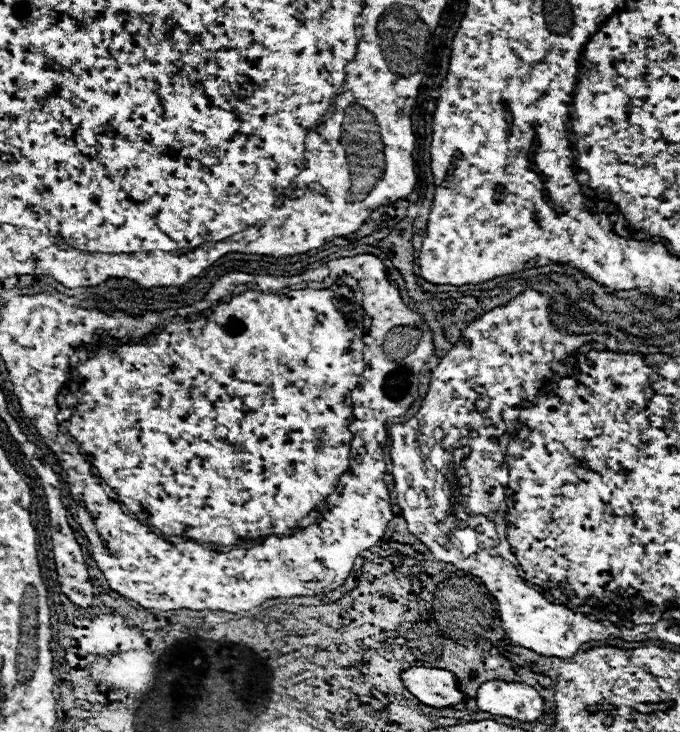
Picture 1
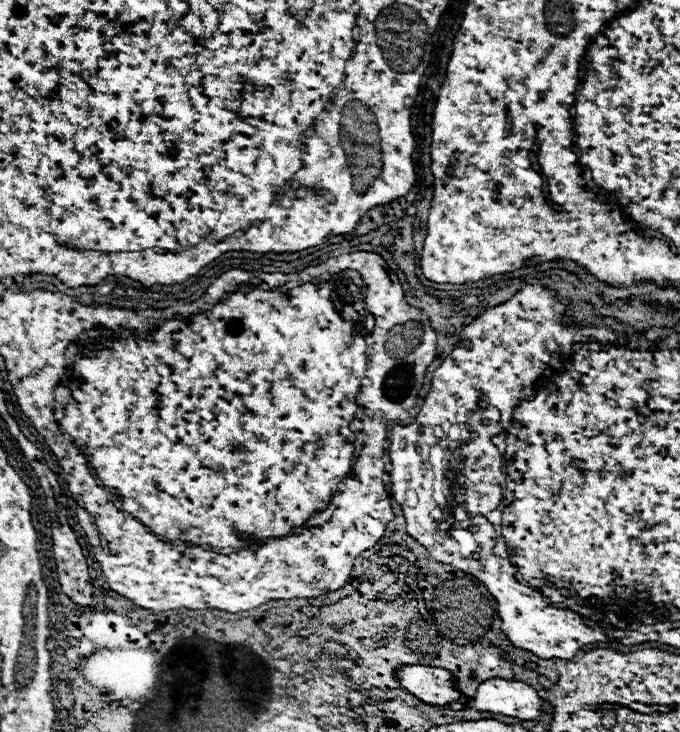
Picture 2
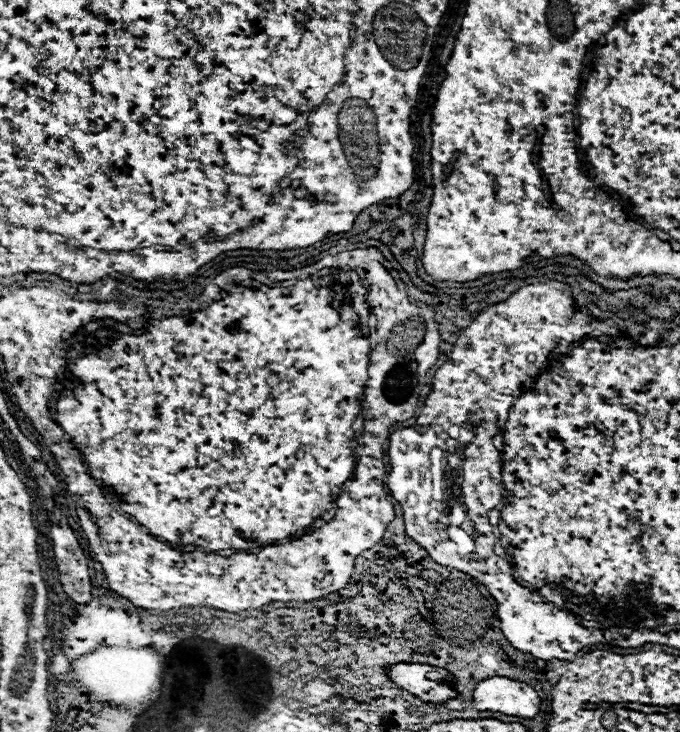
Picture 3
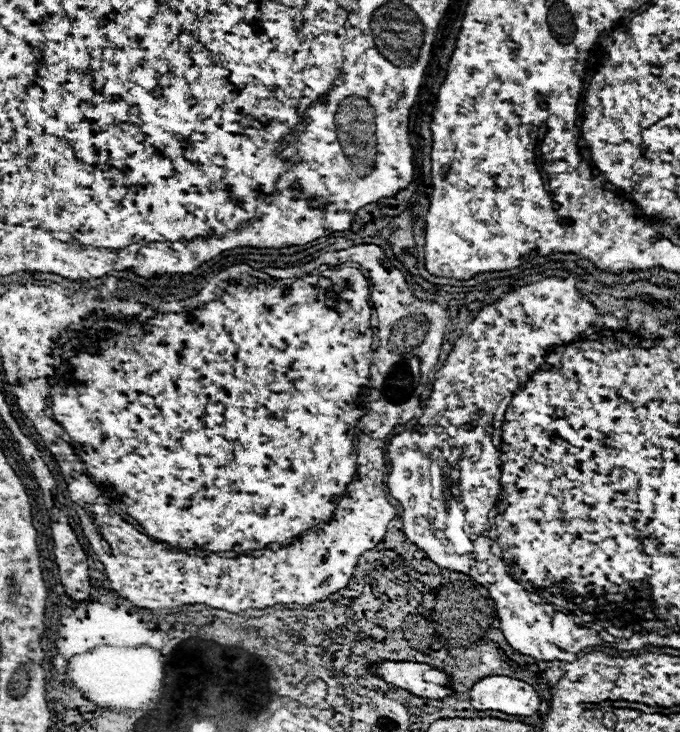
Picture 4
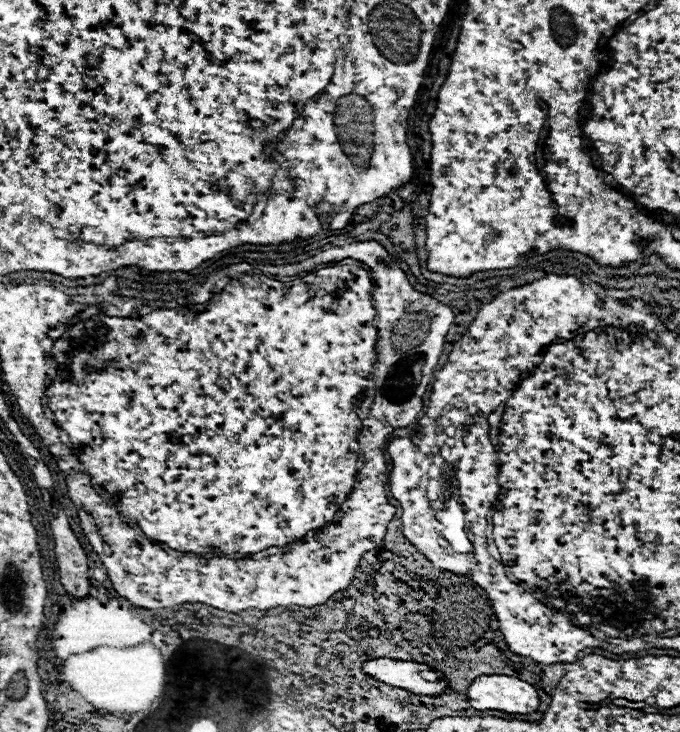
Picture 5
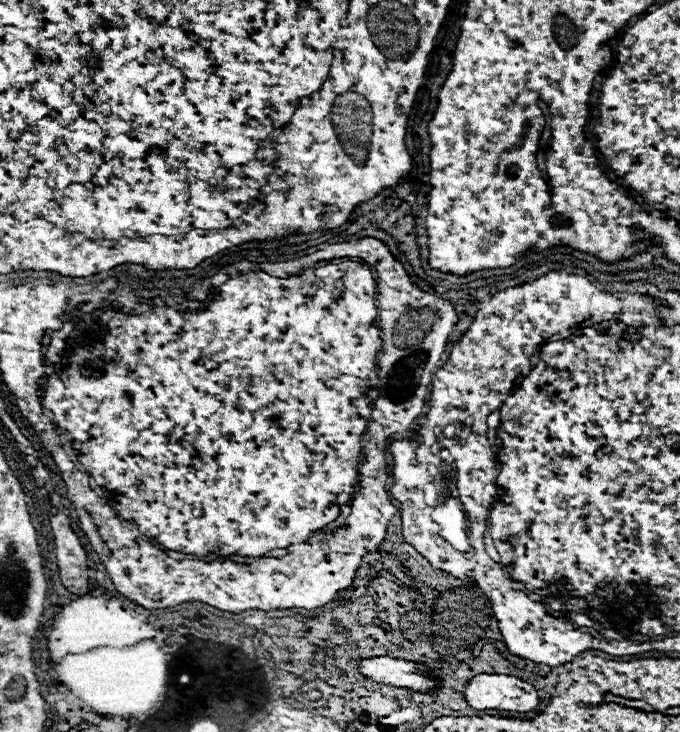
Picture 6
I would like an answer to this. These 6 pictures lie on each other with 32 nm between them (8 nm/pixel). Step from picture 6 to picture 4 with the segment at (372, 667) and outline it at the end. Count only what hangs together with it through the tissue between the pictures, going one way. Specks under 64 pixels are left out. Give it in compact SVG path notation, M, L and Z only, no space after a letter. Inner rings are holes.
M384 662L378 666L378 674L414 696L428 698L428 700L444 700L446 696L452 696L454 690L448 684L434 684L424 680L424 672L432 670L428 664L418 664L418 662Z

